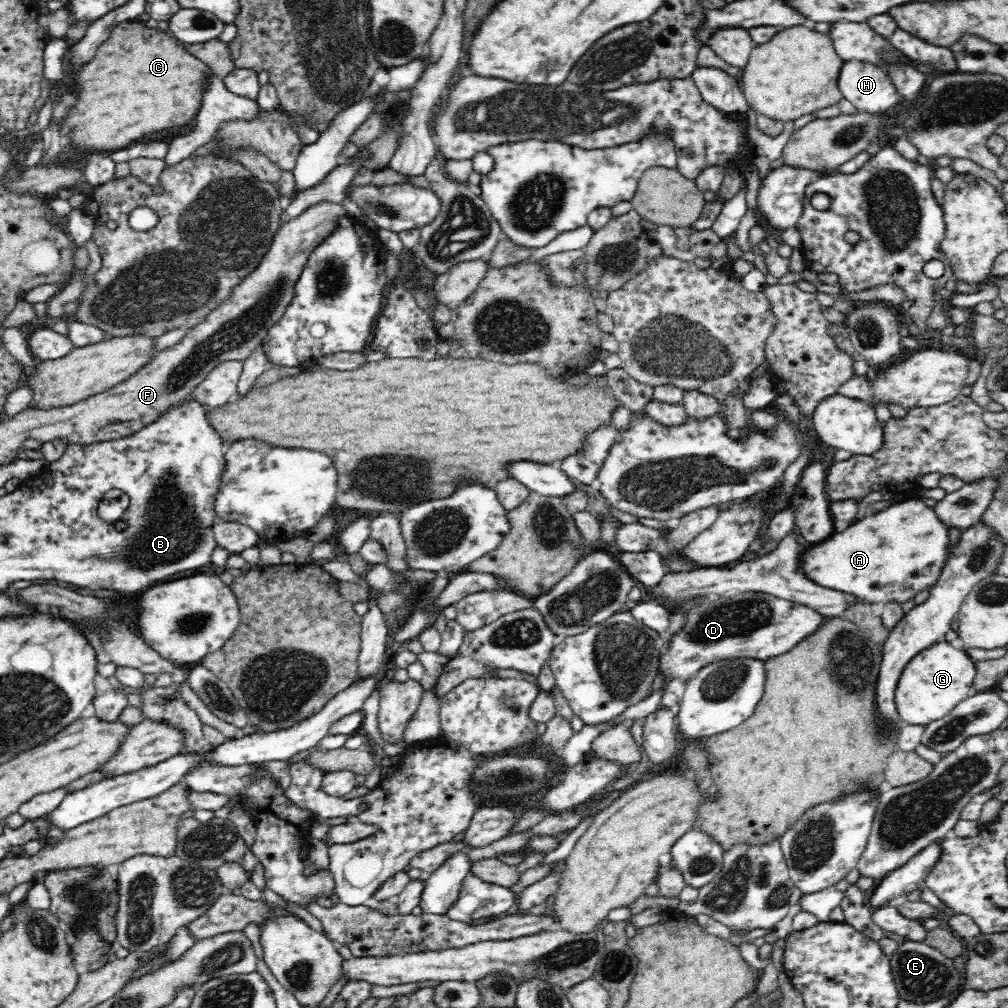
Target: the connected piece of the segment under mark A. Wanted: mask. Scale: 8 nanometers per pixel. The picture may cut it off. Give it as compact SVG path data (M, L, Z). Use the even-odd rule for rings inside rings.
M920 497L894 504L868 516L852 528L834 534L804 554L806 576L812 582L840 590L867 605L904 604L936 585L949 559L949 526Z

